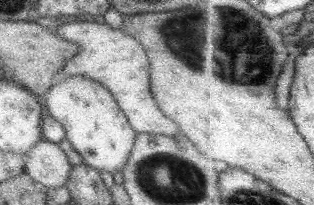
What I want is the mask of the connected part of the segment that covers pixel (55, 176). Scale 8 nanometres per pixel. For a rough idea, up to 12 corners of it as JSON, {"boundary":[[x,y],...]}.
{"boundary":[[44,138],[26,154],[25,173],[48,189],[64,186],[72,167]]}

